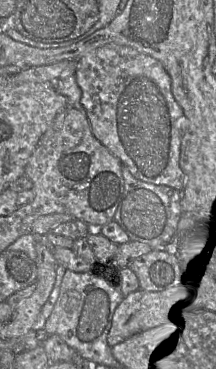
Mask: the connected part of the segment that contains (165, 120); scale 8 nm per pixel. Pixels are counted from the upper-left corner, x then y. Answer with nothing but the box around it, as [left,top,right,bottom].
[75,44,185,190]

